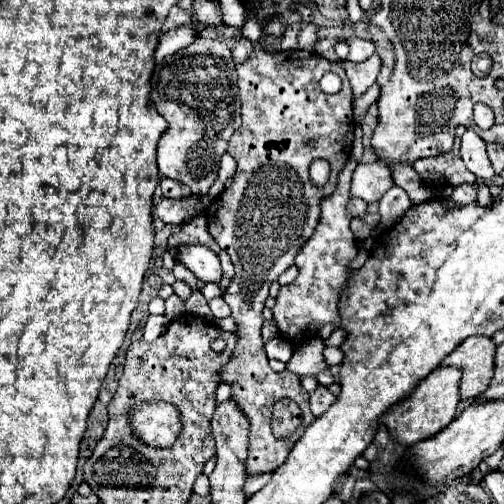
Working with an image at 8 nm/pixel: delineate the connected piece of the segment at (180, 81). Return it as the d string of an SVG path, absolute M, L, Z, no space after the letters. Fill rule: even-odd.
M197 36L193 44L155 66L151 100L169 124L157 144L159 174L181 180L193 194L207 194L209 184L217 176L229 136L241 126L237 74L229 48L219 40Z

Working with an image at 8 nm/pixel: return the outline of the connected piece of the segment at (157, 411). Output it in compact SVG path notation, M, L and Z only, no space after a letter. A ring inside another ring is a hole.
M139 404L131 410L133 432L149 446L169 448L179 436L179 412L171 404Z

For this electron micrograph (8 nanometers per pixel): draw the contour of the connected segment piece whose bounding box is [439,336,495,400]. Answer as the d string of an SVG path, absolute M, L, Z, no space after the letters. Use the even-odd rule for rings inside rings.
M471 336L465 338L439 366L453 366L463 372L459 382L461 400L469 400L479 396L489 384L489 376L493 376L493 356L495 342L487 336Z

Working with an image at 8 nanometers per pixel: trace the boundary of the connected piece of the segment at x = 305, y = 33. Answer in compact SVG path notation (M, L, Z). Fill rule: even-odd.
M313 24L305 26L299 34L299 48L301 50L313 50L313 44L315 44L315 38L317 38L317 28Z

